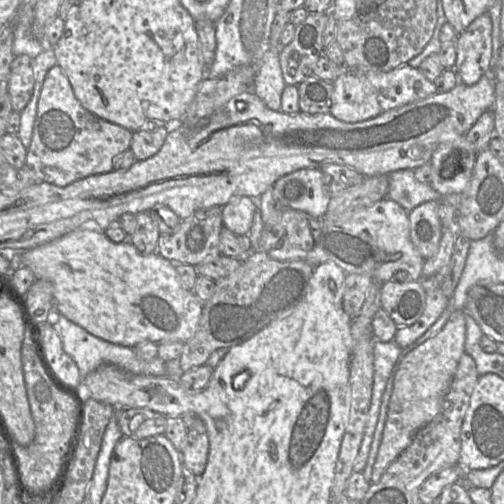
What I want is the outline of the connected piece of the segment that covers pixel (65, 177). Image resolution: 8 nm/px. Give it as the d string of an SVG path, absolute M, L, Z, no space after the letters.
M57 64L49 70L44 79L25 166L33 170L42 181L64 187L91 175L113 171L114 159L130 149L132 134L133 132L124 127L101 119L86 110L75 97L67 76Z

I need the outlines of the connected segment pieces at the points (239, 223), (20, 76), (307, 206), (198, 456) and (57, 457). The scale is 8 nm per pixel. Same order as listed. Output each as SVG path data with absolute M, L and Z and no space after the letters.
M247 196L235 197L223 208L223 224L238 236L248 234L258 202Z
M16 55L11 63L7 89L14 112L21 113L28 105L34 85L33 59L27 55Z
M304 168L284 175L274 184L280 203L314 218L321 218L328 209L331 193L324 184L320 169Z
M200 418L189 428L187 444L180 453L184 466L200 477L205 471L209 453L207 429Z
M25 329L21 360L28 401L35 424L35 438L28 446L15 444L15 463L22 493L26 497L38 497L52 485L56 477L74 428L77 403L71 395L60 391L46 375L35 353L29 329Z

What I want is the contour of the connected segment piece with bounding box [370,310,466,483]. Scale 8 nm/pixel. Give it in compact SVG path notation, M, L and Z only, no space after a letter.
M455 310L449 317L443 329L434 337L418 346L399 363L399 357L387 382L385 392L388 391L389 381L393 379L387 418L383 430L382 440L377 457L372 468L370 483L380 481L388 466L411 444L414 435L427 425L440 412L442 402L454 378L460 357L465 353L466 320L464 310Z

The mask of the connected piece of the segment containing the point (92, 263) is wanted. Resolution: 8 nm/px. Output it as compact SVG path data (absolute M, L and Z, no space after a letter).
M78 228L49 243L22 252L20 254L20 263L22 266L28 267L34 273L36 280L47 280L53 285L54 309L58 313L62 314L75 324L81 326L89 333L105 341L128 347L134 347L136 344L145 340L155 343L181 342L184 344L194 336L199 325L203 303L193 291L187 289L183 285L180 280L180 276L176 271L176 264L163 258L157 252L151 254L140 253L129 240L121 243L114 243L107 238L104 231Z

